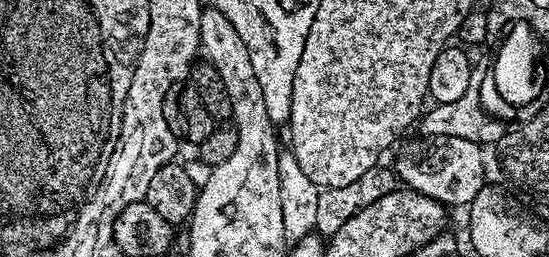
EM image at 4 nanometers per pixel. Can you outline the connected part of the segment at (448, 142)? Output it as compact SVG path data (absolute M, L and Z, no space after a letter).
M444 136L445 147L424 147L413 143L395 162L398 180L408 190L418 191L446 205L464 208L486 186L485 155L482 144L472 143L463 137Z

